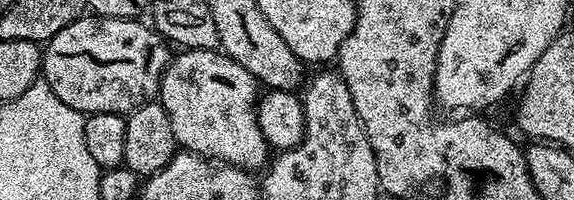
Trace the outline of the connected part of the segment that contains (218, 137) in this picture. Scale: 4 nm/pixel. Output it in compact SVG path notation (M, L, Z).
M185 48L180 53L181 55L178 58L176 55L165 69L159 91L161 107L167 112L167 120L171 120L171 132L175 132L178 147L182 151L198 154L201 158L210 159L218 164L238 166L241 170L250 172L257 172L257 169L260 171L270 157L271 147L265 141L257 123L259 99L257 79L251 76L251 72L247 72L247 68L243 68L243 64L235 64L235 60L231 60L220 49Z

